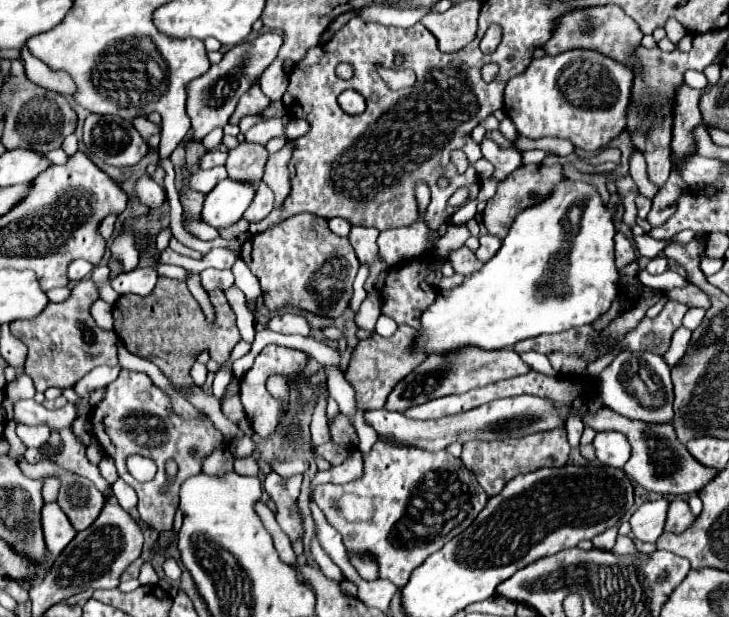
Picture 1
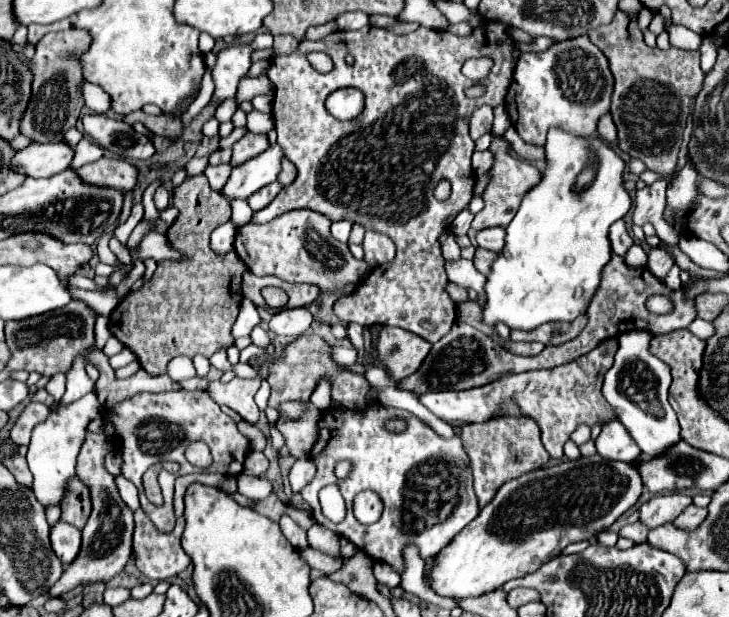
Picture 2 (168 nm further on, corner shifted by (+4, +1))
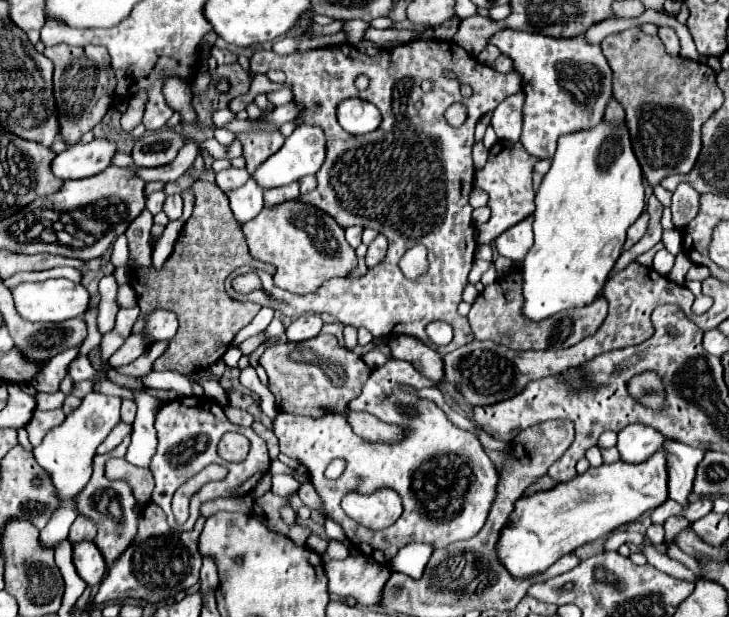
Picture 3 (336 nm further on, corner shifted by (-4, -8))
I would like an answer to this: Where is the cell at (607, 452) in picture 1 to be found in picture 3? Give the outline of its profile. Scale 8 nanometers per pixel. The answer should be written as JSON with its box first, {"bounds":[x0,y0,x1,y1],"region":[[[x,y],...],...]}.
{"bounds":[617,423,665,461],"region":[[[643,423],[627,425],[623,431],[619,431],[617,449],[621,453],[621,461],[643,461],[645,457],[651,457],[657,449],[661,449],[665,443],[665,437]]]}

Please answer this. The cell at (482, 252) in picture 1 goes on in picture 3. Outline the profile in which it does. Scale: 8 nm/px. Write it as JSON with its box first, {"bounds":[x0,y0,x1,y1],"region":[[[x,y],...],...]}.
{"bounds":[495,215,533,261],"region":[[[533,215],[525,217],[517,225],[507,229],[505,233],[501,233],[495,239],[495,247],[497,247],[499,255],[503,255],[511,261],[521,261],[529,253],[529,249],[533,247],[533,229],[531,229],[531,225],[533,225]]]}

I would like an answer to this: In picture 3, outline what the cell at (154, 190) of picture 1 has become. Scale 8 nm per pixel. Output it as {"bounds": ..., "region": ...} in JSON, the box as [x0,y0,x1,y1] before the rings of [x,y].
{"bounds":[163,195,183,221],"region":[[[169,195],[169,197],[165,199],[163,211],[165,211],[165,215],[169,217],[169,221],[179,219],[181,213],[183,213],[183,199],[181,199],[181,195]]]}

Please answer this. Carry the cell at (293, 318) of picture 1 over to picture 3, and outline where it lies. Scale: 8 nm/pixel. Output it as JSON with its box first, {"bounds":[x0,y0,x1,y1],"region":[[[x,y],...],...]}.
{"bounds":[287,313,323,341],"region":[[[303,313],[301,317],[297,317],[289,327],[287,327],[287,339],[289,341],[307,341],[315,335],[321,333],[323,321],[319,315],[315,313]]]}

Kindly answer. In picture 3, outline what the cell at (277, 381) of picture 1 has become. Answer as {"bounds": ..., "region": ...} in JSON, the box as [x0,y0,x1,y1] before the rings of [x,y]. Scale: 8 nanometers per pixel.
{"bounds":[238,333,266,353],"region":[[[259,333],[255,336],[246,339],[241,343],[238,347],[244,353],[251,353],[260,346],[260,344],[264,343],[266,340],[265,335],[263,333]]]}

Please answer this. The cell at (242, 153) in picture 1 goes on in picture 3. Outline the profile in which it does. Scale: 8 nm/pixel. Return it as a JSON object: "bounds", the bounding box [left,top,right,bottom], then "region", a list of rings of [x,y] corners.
{"bounds":[237,129,285,175],"region":[[[271,129],[271,131],[249,131],[249,133],[237,133],[237,141],[243,145],[243,157],[247,159],[247,171],[253,175],[255,169],[269,159],[273,153],[277,153],[285,137],[281,131]]]}

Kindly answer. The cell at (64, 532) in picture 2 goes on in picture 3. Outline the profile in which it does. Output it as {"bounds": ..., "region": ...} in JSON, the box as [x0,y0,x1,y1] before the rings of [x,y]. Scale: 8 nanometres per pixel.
{"bounds":[73,541,107,587],"region":[[[81,541],[81,543],[73,545],[73,563],[77,567],[79,577],[89,587],[101,585],[101,581],[107,573],[107,563],[93,541]]]}

